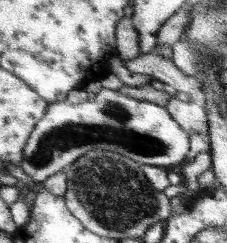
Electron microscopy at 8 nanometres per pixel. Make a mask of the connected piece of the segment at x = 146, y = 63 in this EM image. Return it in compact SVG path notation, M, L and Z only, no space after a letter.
M156 52L140 54L136 58L123 61L130 72L150 74L154 80L163 82L171 92L198 94L203 90L199 78L184 74L169 58Z

